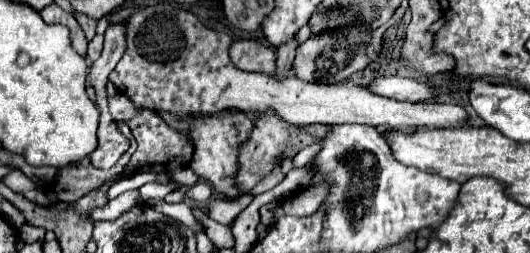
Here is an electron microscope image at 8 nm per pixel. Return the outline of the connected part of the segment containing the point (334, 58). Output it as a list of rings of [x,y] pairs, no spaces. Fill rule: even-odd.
[[[352,24],[344,32],[320,32],[312,34],[304,44],[300,44],[296,60],[294,60],[294,76],[308,80],[308,82],[320,82],[320,84],[340,84],[350,74],[364,70],[372,60],[366,54],[366,48],[372,40],[372,30],[366,30],[366,26]]]

